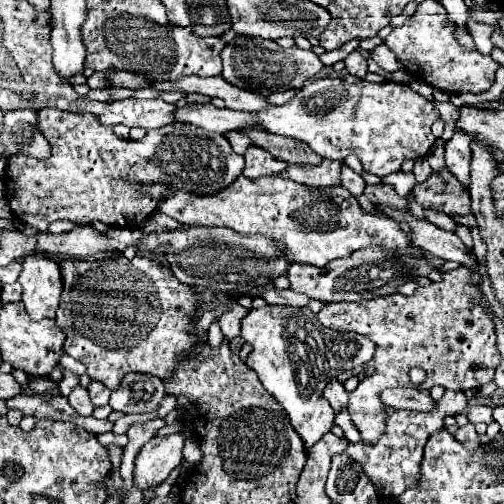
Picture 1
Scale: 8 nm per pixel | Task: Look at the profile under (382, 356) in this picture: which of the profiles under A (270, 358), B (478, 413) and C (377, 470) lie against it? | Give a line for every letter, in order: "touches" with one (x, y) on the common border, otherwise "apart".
A: touches (345, 331)
B: apart
C: touches (380, 432)

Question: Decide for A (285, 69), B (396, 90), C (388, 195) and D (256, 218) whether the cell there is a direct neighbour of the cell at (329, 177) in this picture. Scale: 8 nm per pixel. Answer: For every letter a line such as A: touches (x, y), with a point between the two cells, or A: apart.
A: apart
B: touches (332, 159)
C: apart
D: touches (309, 185)

